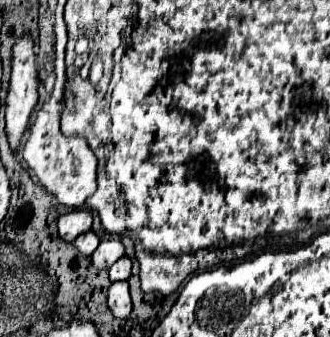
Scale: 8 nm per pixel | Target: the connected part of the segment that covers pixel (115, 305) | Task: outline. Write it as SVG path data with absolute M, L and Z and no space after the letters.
M127 281L111 283L107 305L113 311L113 315L119 317L119 319L125 319L131 313L133 307L131 307L131 297L129 297L129 285L127 285Z

